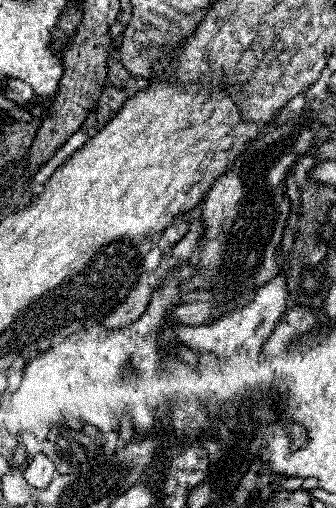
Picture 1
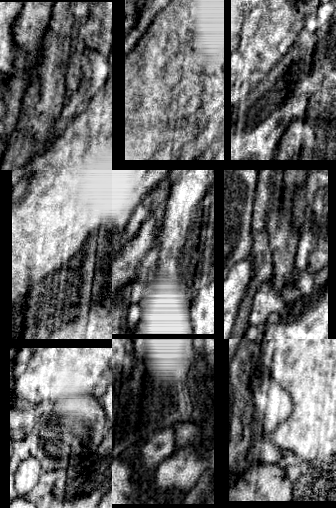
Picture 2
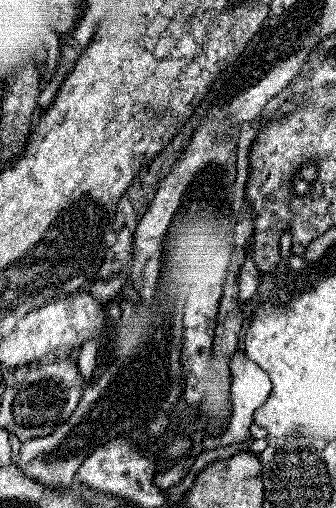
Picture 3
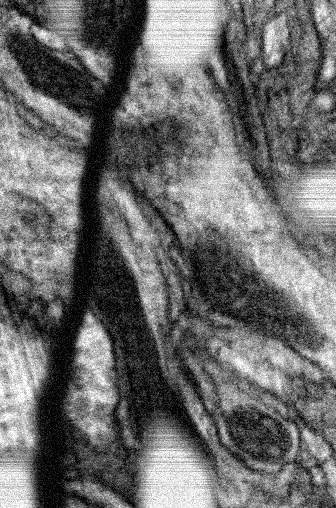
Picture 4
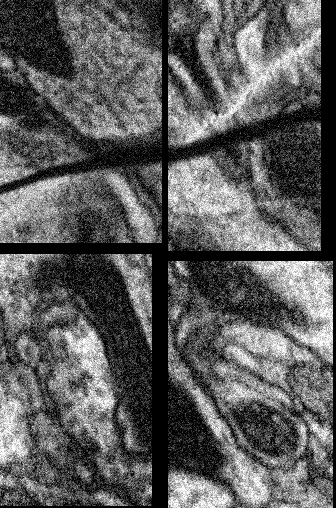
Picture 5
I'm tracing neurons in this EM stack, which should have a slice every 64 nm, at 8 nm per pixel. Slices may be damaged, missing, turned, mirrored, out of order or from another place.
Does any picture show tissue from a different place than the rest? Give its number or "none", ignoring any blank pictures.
none

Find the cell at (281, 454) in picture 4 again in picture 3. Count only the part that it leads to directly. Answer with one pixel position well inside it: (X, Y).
(45, 398)

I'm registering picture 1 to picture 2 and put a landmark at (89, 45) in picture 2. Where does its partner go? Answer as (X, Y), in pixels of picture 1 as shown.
(117, 63)

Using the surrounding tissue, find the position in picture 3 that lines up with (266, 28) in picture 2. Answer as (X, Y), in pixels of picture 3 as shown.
(232, 12)

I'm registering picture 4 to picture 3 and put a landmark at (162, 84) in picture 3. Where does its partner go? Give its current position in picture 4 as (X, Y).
(129, 116)

